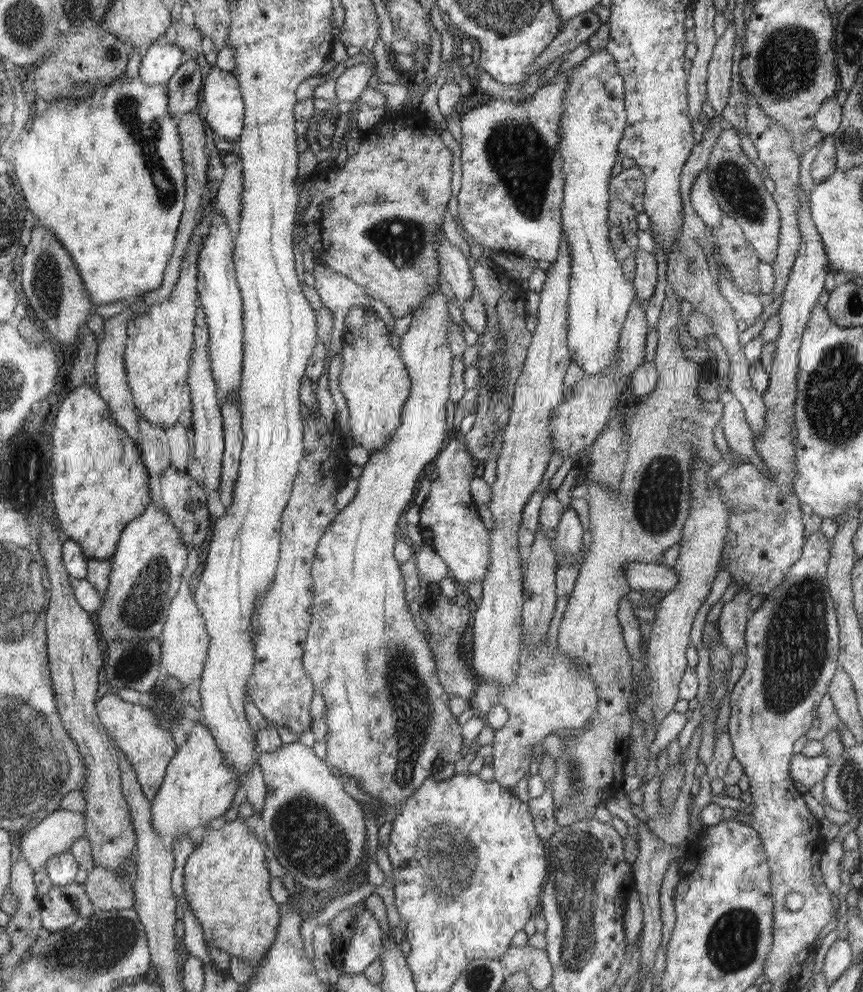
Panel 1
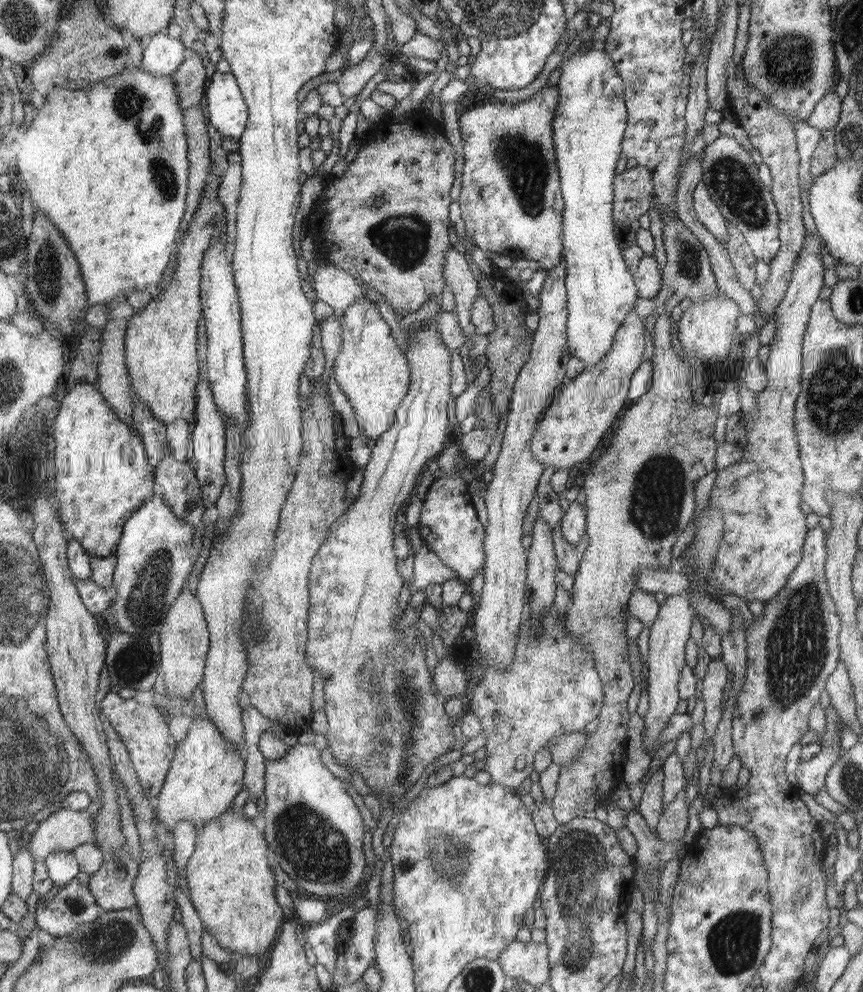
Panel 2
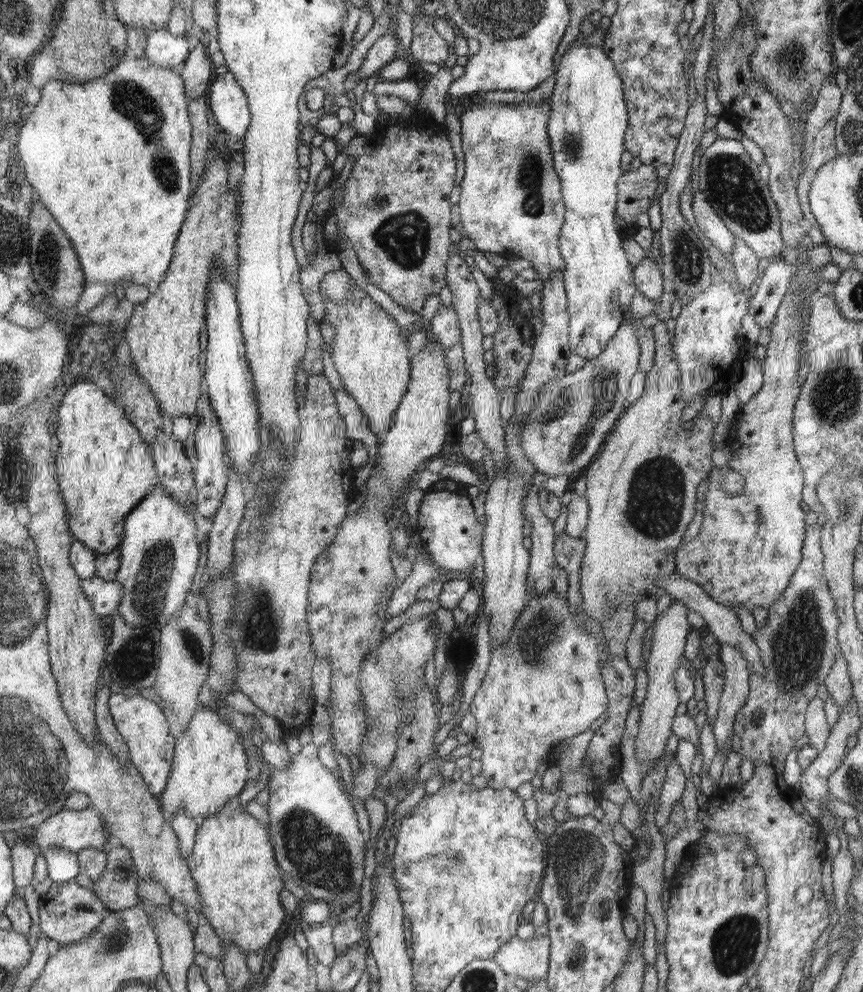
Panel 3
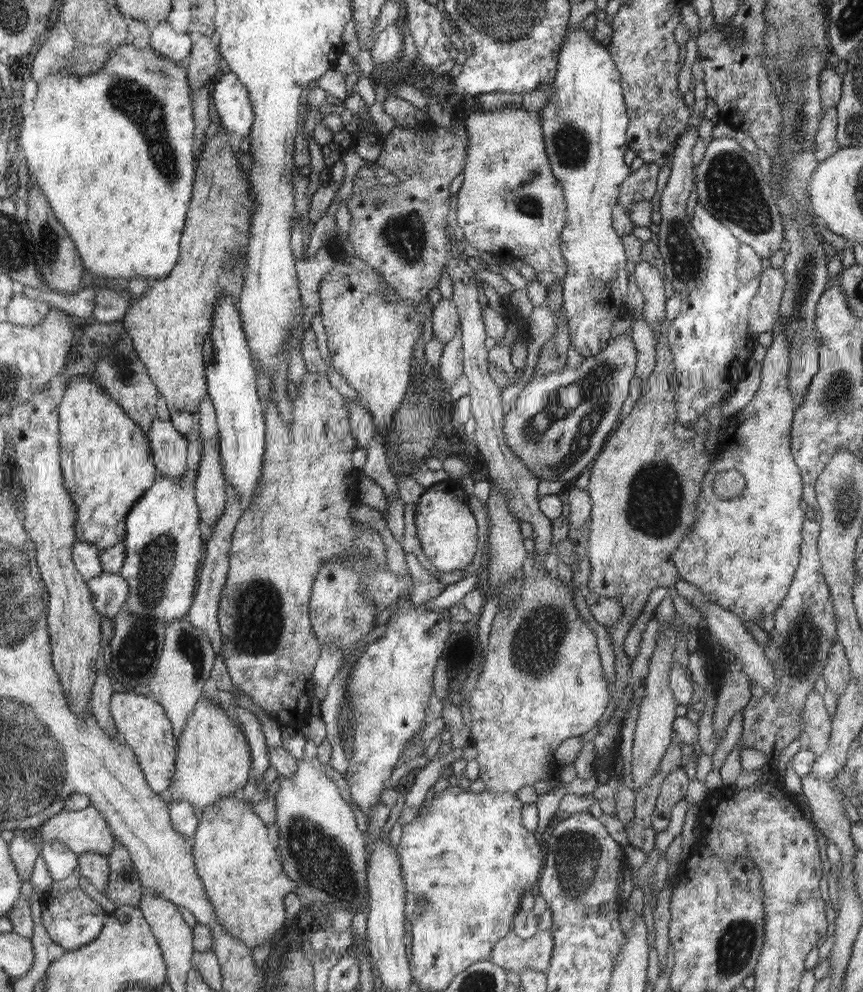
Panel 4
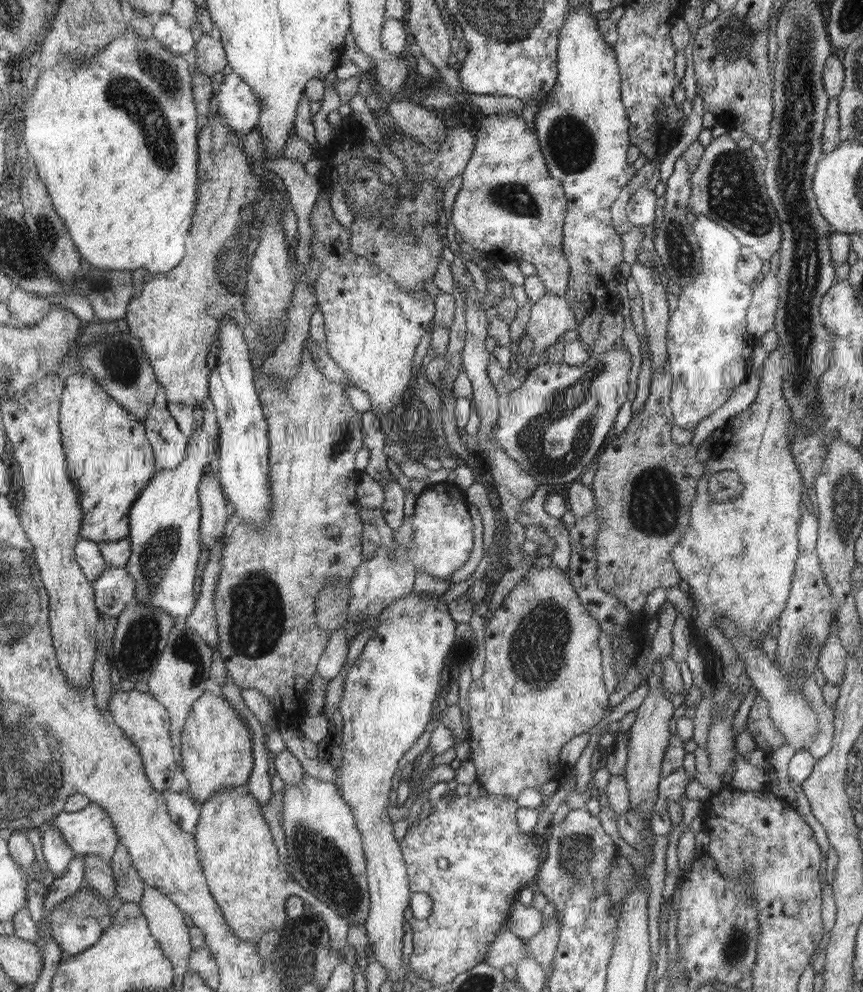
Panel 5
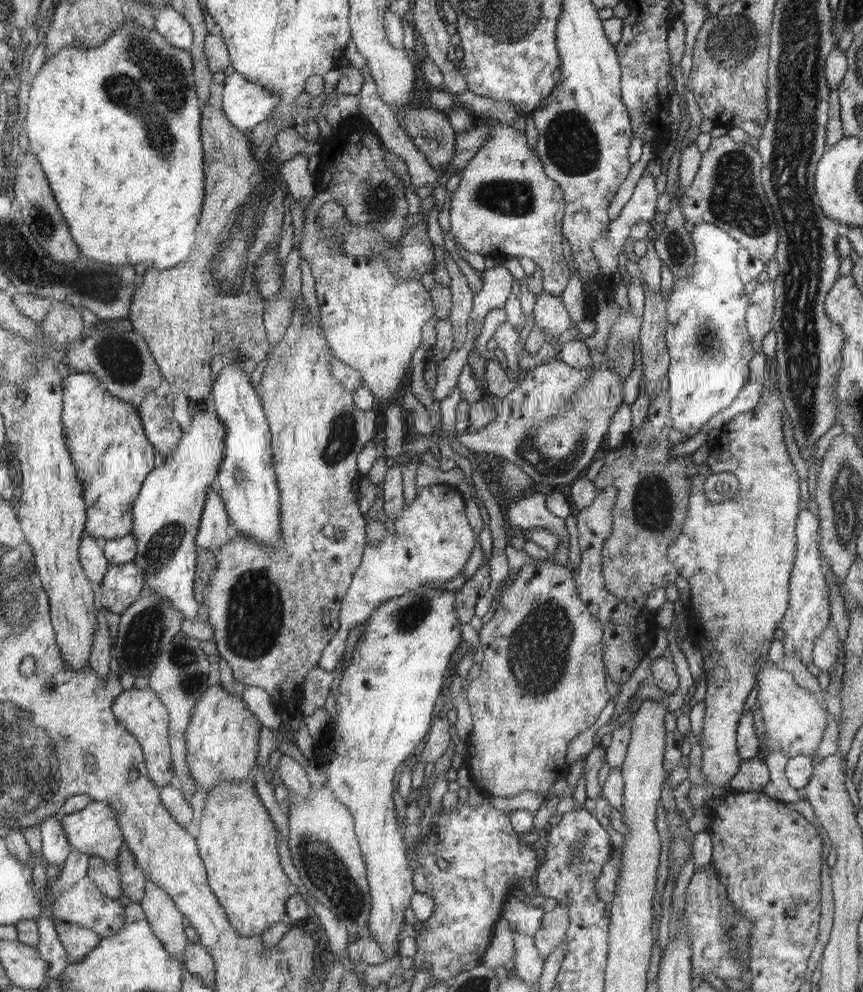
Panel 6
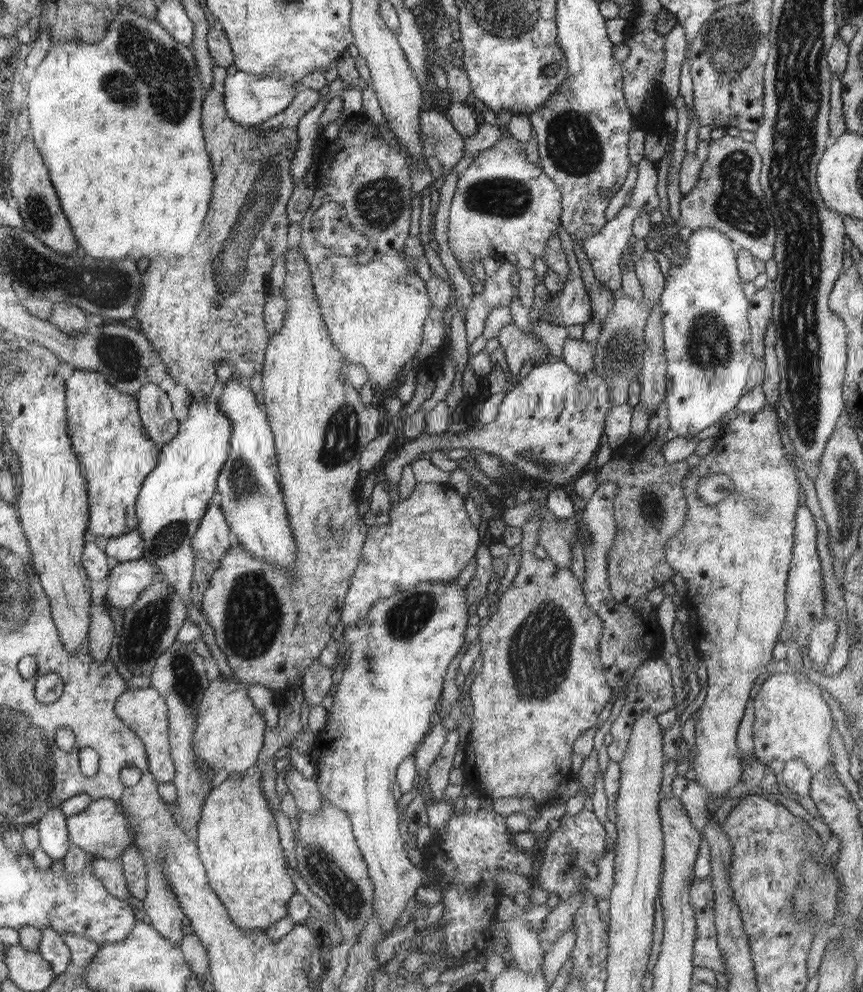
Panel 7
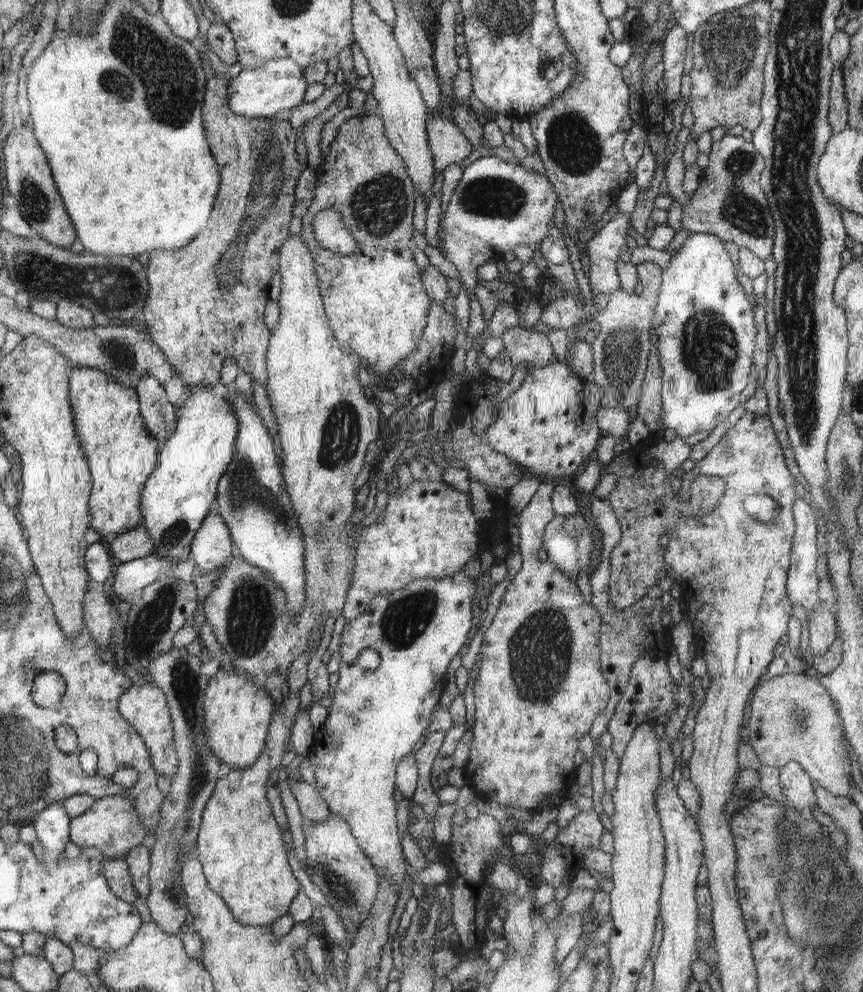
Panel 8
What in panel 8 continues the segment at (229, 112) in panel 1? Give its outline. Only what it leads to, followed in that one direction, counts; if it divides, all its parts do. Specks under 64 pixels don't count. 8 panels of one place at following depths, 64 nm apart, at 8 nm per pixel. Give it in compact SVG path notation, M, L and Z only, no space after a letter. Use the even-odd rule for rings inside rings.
M292 57L270 59L254 69L242 68L237 76L228 79L228 105L234 113L248 119L272 119L280 113L289 113L291 108L298 106L304 100L308 85L304 78L304 68Z

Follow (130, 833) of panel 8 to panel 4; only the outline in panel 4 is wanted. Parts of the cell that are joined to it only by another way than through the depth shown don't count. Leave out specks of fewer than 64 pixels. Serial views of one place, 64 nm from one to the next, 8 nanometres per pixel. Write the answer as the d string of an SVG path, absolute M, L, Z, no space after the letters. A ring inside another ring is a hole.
M94 806L76 812L64 808L48 818L38 831L44 843L50 839L59 840L76 854L96 852L107 857L116 843L107 819Z

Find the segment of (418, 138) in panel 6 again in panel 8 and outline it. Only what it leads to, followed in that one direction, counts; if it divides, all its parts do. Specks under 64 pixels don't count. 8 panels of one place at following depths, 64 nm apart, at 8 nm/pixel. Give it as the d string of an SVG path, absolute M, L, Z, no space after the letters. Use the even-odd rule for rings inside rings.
M440 114L427 119L427 132L437 172L444 171L449 164L460 165L475 149L460 128Z

